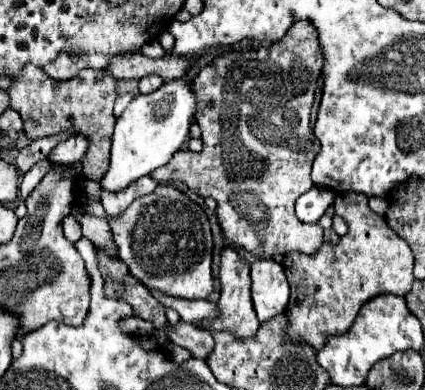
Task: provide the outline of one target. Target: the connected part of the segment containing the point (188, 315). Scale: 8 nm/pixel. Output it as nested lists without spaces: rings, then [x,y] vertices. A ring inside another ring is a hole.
[[[155,294],[153,296],[163,302],[163,306],[167,308],[173,308],[179,312],[181,320],[185,322],[191,322],[191,324],[201,324],[203,320],[215,320],[219,318],[219,306],[217,302],[209,302],[209,300],[193,300],[193,302],[187,302],[187,300],[181,300],[181,298],[167,298],[167,296],[161,296],[161,294]]]

